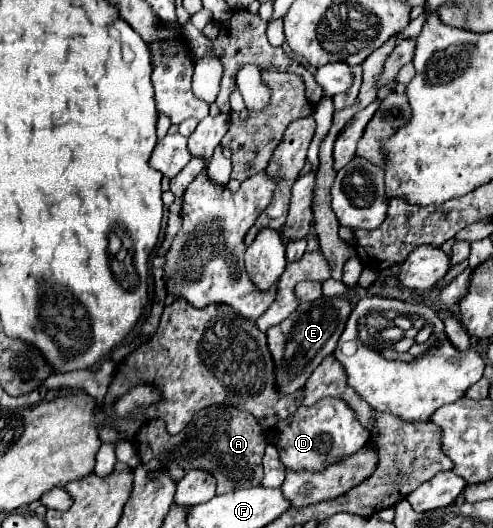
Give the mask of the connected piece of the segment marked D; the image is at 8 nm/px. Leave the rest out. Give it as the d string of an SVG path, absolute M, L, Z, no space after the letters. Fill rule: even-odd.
M320 399L314 407L300 407L294 415L288 415L284 421L276 425L280 439L276 443L276 449L280 453L280 459L290 469L314 469L320 471L328 463L336 463L354 451L362 449L370 441L370 433L356 421L354 413L348 409L348 405L340 399ZM324 409L334 409L334 415L330 419L324 419Z

